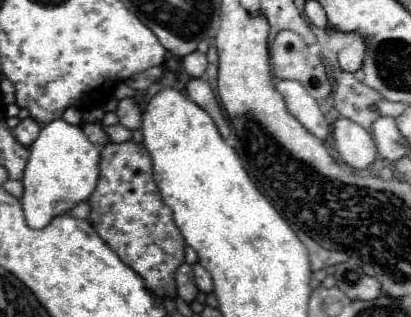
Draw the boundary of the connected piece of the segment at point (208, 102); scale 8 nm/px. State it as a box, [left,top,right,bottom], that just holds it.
[185,78,229,138]

